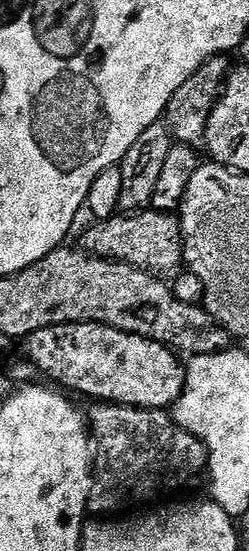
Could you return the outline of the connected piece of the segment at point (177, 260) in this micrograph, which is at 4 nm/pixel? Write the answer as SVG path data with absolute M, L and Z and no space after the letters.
M147 209L130 213L128 216L102 218L92 223L94 226L82 236L80 245L85 253L94 254L96 258L107 258L110 262L125 262L128 266L139 268L151 276L162 280L176 279L185 260L185 241L181 231L181 219L176 213Z

